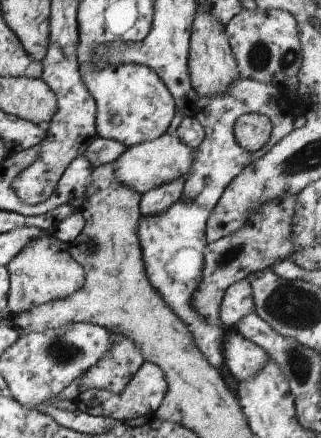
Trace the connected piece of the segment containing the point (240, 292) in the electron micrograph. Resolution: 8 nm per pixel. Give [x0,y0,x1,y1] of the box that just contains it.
[219,278,254,329]

